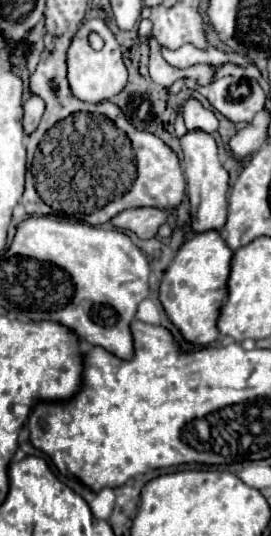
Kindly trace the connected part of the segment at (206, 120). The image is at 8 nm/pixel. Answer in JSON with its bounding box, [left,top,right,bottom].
[183,97,219,134]

